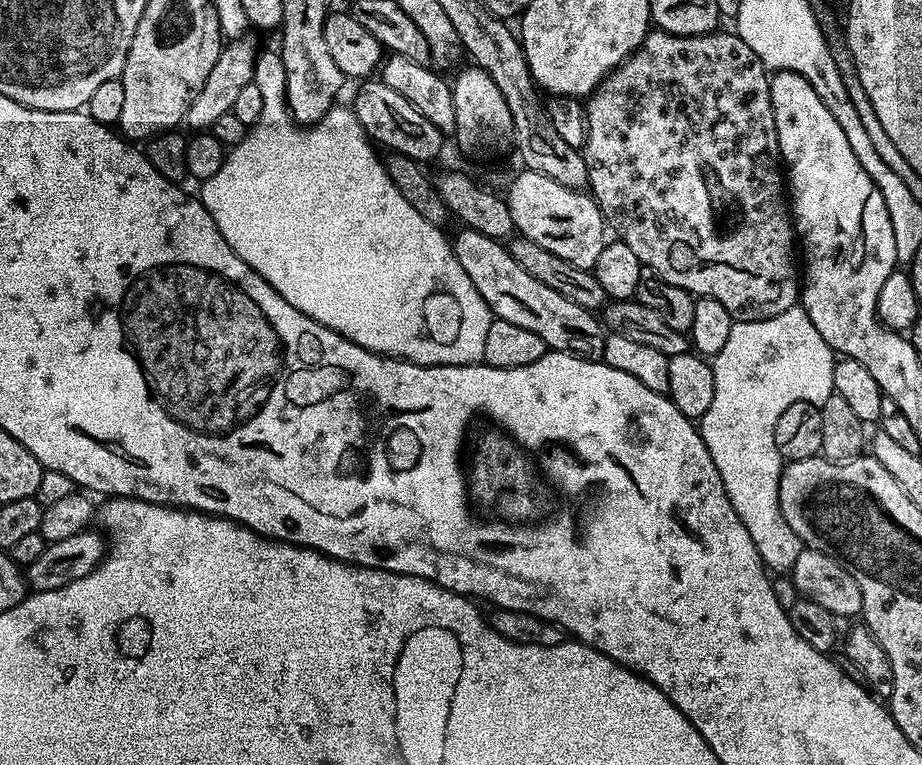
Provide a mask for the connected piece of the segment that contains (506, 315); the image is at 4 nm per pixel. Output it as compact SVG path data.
M467 226L461 229L456 240L454 236L451 241L452 250L458 262L462 262L466 278L474 282L474 290L482 294L495 319L514 322L516 326L534 330L534 334L538 334L538 338L542 338L542 342L546 342L551 351L571 352L573 356L581 358L603 357L606 332L601 321L591 311L576 305L570 298L528 274L501 241Z

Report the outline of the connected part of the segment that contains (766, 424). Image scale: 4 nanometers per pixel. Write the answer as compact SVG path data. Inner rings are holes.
M797 306L782 310L782 314L774 314L774 318L737 319L726 344L715 355L712 364L714 402L710 402L710 410L706 410L706 414L700 417L698 431L704 439L706 450L710 450L710 458L714 458L722 486L726 486L726 494L742 526L750 534L765 568L776 574L791 573L802 545L798 534L786 526L786 518L782 518L778 502L782 457L774 442L774 426L786 406L794 402L810 402L819 406L834 394L834 366L837 359L837 353L832 351L826 338L818 334L818 329L814 322L810 322L804 307Z

